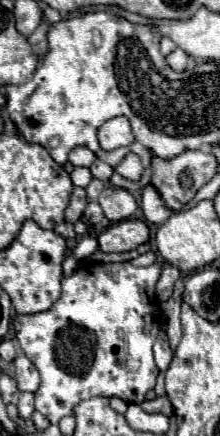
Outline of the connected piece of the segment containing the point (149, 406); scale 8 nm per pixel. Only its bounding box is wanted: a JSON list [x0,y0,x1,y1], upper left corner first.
[141,396,173,416]

